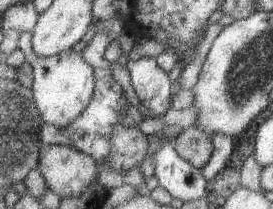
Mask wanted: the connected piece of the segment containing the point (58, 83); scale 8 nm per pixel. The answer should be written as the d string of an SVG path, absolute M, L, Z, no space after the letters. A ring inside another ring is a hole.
M70 49L52 57L35 55L36 58L32 56L30 60L34 68L34 84L31 89L41 118L46 124L68 128L91 104L96 84L94 66L84 60L83 51Z

